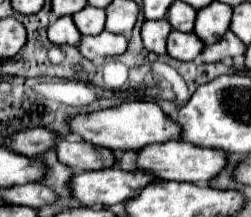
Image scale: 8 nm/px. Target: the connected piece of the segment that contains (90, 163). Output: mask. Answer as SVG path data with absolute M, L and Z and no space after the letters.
M62 140L56 146L60 162L74 168L74 172L86 172L86 170L102 170L112 168L116 164L116 156L108 148L94 146L90 142L68 142Z

